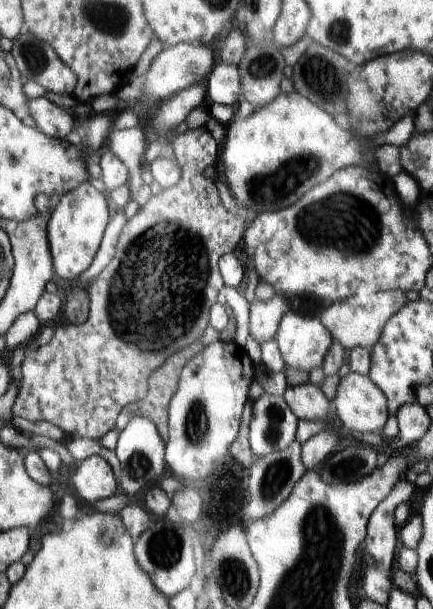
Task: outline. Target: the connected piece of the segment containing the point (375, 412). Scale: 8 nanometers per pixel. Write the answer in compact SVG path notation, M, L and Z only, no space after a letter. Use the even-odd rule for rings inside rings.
M350 372L345 378L340 379L333 401L333 412L340 427L348 432L357 431L359 434L382 433L383 426L390 417L387 416L387 396L369 376L357 374L357 372Z

